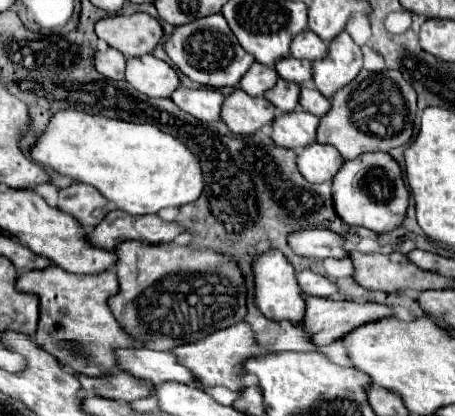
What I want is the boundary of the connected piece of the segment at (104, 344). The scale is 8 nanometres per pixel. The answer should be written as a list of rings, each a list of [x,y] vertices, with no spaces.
[[[58,266],[42,270],[28,270],[18,274],[16,290],[32,292],[40,300],[40,320],[34,342],[58,358],[72,372],[86,376],[110,374],[116,366],[114,350],[120,346],[134,346],[134,340],[120,328],[108,308],[108,296],[118,290],[116,272],[112,268],[100,274],[70,274]]]

